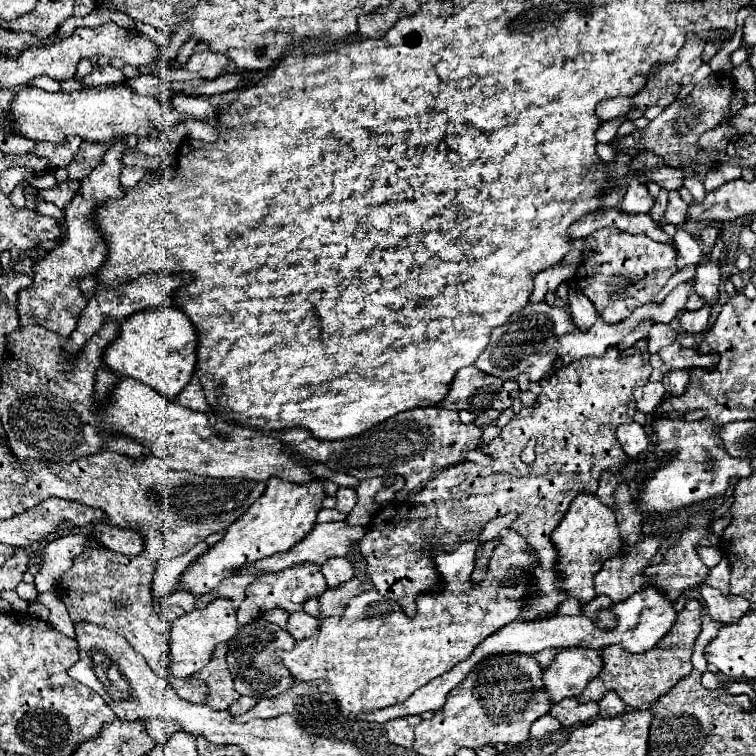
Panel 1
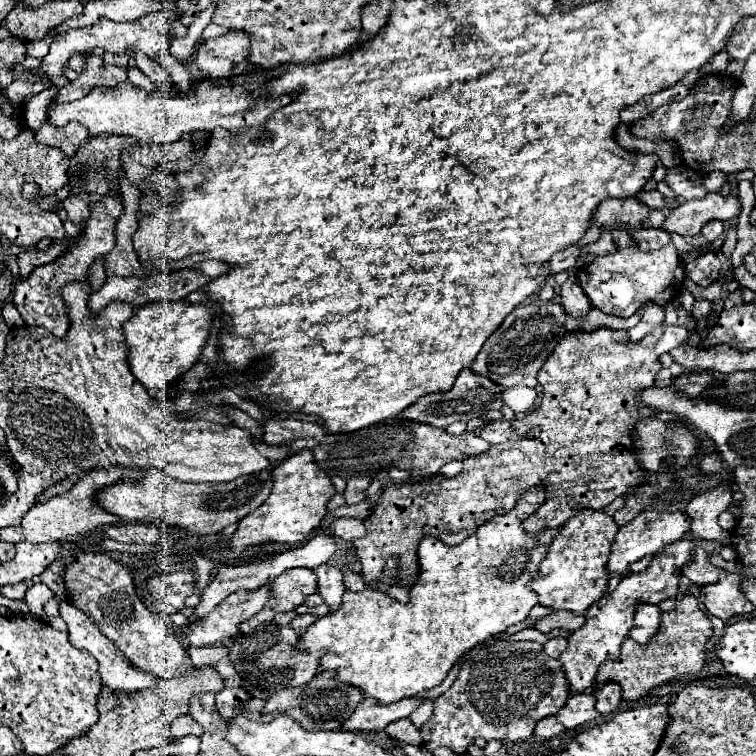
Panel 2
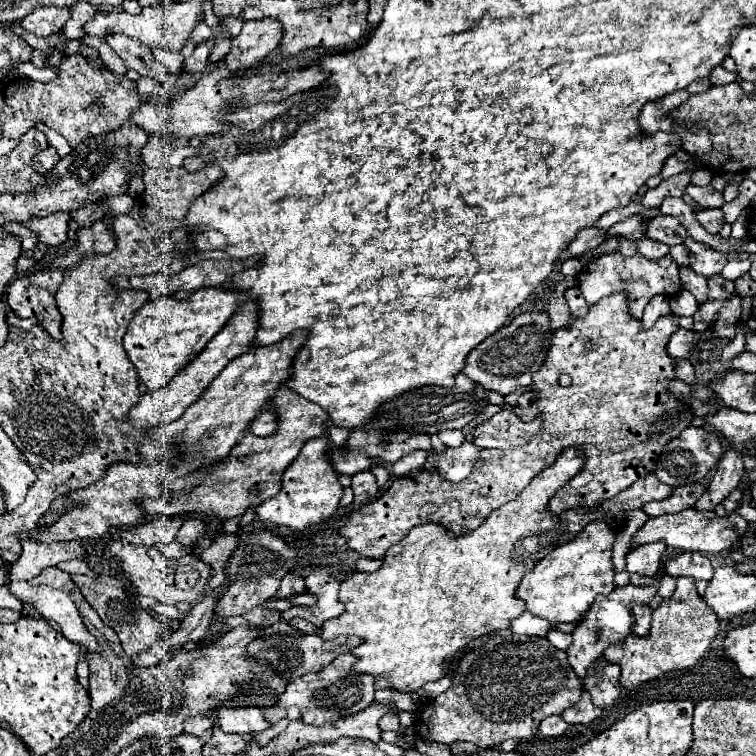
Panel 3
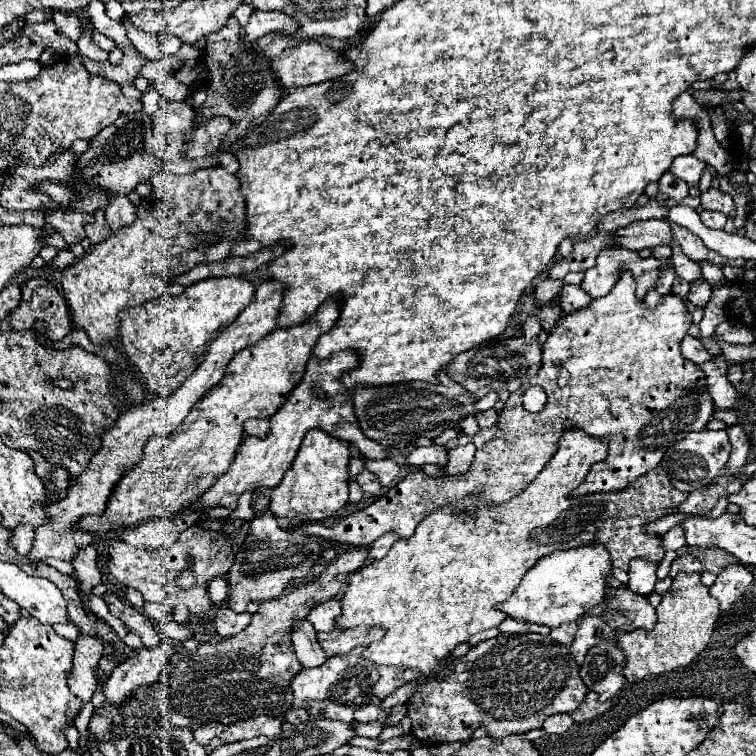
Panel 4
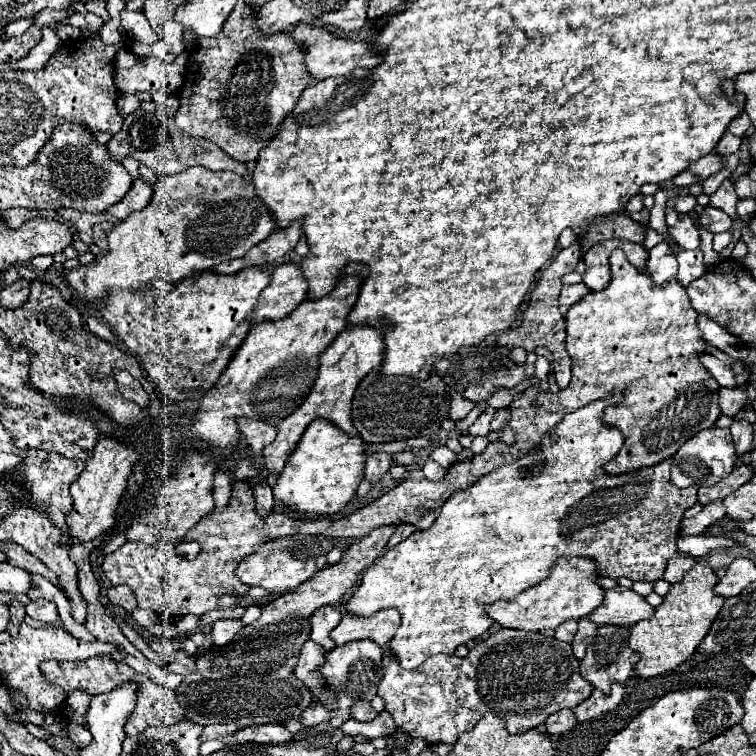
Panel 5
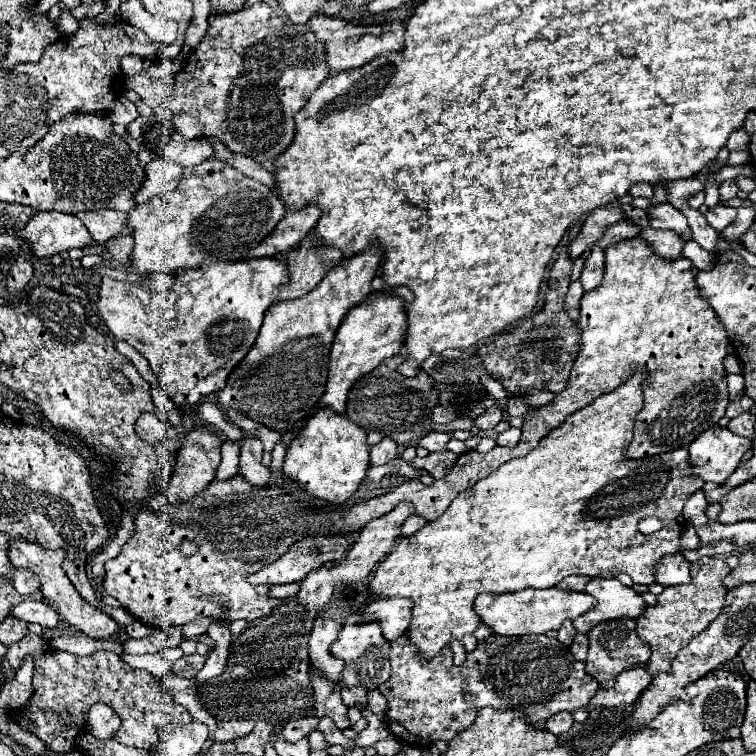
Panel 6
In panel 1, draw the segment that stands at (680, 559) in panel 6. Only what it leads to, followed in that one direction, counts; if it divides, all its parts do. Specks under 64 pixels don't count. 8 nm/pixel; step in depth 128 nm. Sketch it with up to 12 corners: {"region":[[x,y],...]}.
{"region":[[722,558],[710,568],[708,580],[712,588],[730,592],[730,564]]}

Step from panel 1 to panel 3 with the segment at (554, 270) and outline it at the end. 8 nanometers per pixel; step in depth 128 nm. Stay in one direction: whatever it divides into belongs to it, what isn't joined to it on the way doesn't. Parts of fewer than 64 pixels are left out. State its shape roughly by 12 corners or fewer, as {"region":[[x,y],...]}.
{"region":[[582,228],[568,246],[572,256],[596,248],[606,240],[606,230]]}

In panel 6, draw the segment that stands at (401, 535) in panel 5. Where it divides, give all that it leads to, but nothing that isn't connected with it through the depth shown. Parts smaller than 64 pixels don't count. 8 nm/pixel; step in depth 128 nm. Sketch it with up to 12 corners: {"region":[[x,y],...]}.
{"region":[[410,516],[404,522],[402,536],[412,536],[426,524],[422,516]]}

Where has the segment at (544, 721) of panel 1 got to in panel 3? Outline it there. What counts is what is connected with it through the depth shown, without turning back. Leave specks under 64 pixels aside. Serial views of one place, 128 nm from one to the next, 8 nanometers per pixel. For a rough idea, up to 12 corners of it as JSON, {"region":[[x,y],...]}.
{"region":[[550,716],[540,724],[544,736],[560,736],[568,724],[562,716]]}

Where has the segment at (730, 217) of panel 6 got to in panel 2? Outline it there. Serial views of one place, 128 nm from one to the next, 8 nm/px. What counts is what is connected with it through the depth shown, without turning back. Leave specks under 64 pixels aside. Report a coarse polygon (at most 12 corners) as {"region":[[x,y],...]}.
{"region":[[710,222],[702,228],[706,240],[712,242],[724,232],[724,222]]}

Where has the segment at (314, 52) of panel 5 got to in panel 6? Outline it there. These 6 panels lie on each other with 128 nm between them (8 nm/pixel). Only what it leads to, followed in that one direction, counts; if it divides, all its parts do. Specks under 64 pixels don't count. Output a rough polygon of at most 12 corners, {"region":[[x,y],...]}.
{"region":[[318,14],[310,28],[334,72],[400,50],[404,24]]}

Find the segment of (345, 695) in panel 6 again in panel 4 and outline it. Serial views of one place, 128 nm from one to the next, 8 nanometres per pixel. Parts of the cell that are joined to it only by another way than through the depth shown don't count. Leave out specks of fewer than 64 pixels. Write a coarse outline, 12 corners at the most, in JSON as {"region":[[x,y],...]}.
{"region":[[366,704],[354,712],[356,722],[386,722],[388,712]]}

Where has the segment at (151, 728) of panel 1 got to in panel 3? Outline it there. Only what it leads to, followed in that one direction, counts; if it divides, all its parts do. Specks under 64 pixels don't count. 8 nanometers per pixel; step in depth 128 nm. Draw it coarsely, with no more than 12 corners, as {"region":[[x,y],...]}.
{"region":[[196,716],[184,724],[184,732],[198,736],[204,744],[210,740],[214,722]]}

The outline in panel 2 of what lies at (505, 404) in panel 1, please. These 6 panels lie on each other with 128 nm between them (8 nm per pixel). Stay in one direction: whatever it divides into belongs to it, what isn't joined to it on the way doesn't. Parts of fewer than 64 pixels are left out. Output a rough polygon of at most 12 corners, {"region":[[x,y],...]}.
{"region":[[464,368],[398,416],[446,428],[500,410],[502,388]]}

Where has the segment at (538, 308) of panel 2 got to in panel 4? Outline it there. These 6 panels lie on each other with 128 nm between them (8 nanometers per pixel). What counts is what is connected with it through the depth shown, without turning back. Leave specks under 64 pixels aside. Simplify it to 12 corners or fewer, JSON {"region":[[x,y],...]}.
{"region":[[496,338],[446,374],[476,398],[516,392],[542,364],[538,340]]}

